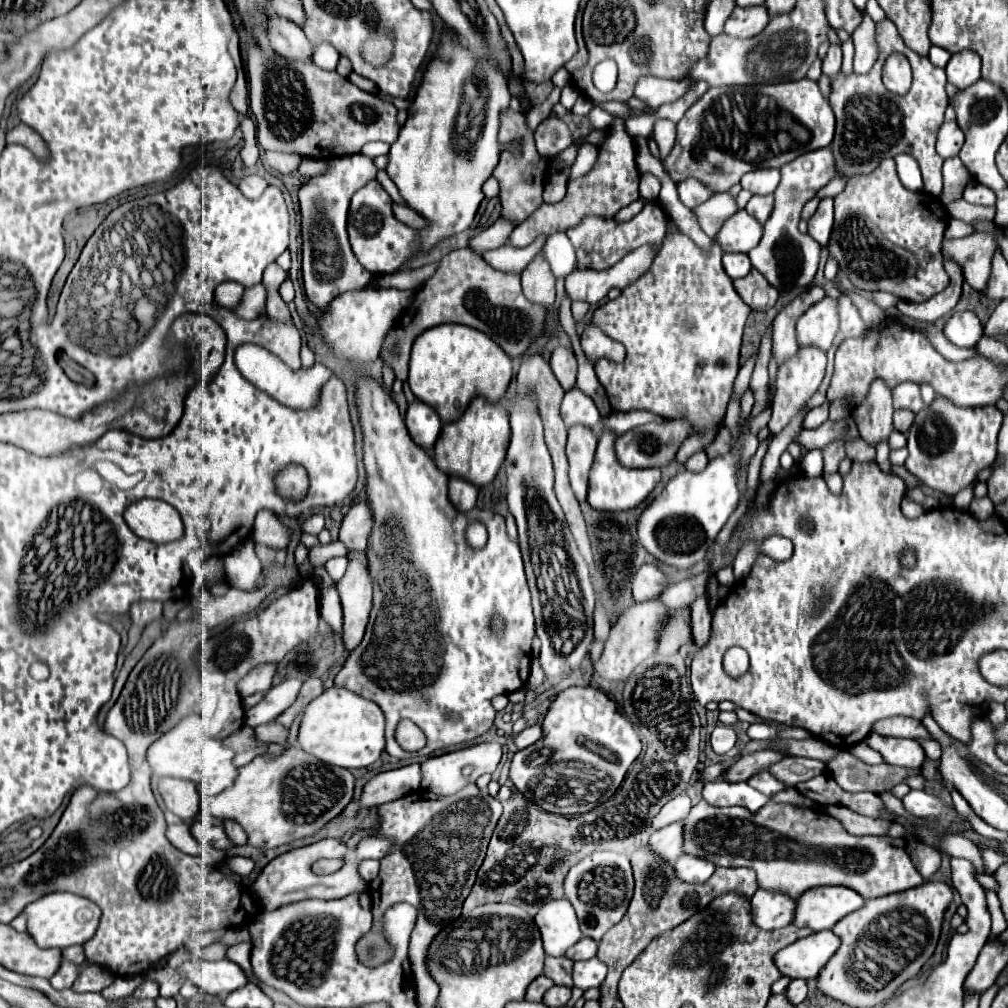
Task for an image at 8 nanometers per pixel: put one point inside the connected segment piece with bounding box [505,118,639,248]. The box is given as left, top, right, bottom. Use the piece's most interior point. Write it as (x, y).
(613, 183)

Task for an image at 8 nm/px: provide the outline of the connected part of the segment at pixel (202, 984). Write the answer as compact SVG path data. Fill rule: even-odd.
M227 958L217 962L201 962L199 974L199 988L215 996L225 996L249 982L245 972Z

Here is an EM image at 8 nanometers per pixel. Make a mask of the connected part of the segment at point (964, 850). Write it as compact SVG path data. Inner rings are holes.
M947 836L947 838L941 842L941 846L945 846L947 854L951 854L951 856L955 856L955 858L969 858L969 860L973 862L973 866L975 866L977 872L987 874L985 864L983 864L983 858L981 858L981 852L979 852L977 844L973 844L971 840L967 840L967 838L963 838L963 836Z

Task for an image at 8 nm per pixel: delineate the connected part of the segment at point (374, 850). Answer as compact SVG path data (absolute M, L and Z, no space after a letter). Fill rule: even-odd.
M367 836L355 848L349 848L339 838L323 838L323 840L313 842L309 846L295 848L291 852L285 852L285 854L273 858L261 870L261 874L257 876L257 880L249 886L249 892L251 892L251 896L255 898L255 902L259 904L259 908L263 912L275 910L275 908L291 904L291 902L301 902L305 898L331 900L331 898L343 898L343 896L353 894L353 892L365 892L367 884L365 884L365 880L357 872L359 864L363 860L367 860L367 858L383 858L385 854L389 854L389 850L393 848L393 844L395 844L395 840L385 838L385 836ZM319 858L343 858L345 866L341 870L337 870L335 874L317 876L317 874L313 874L311 864L317 862Z

